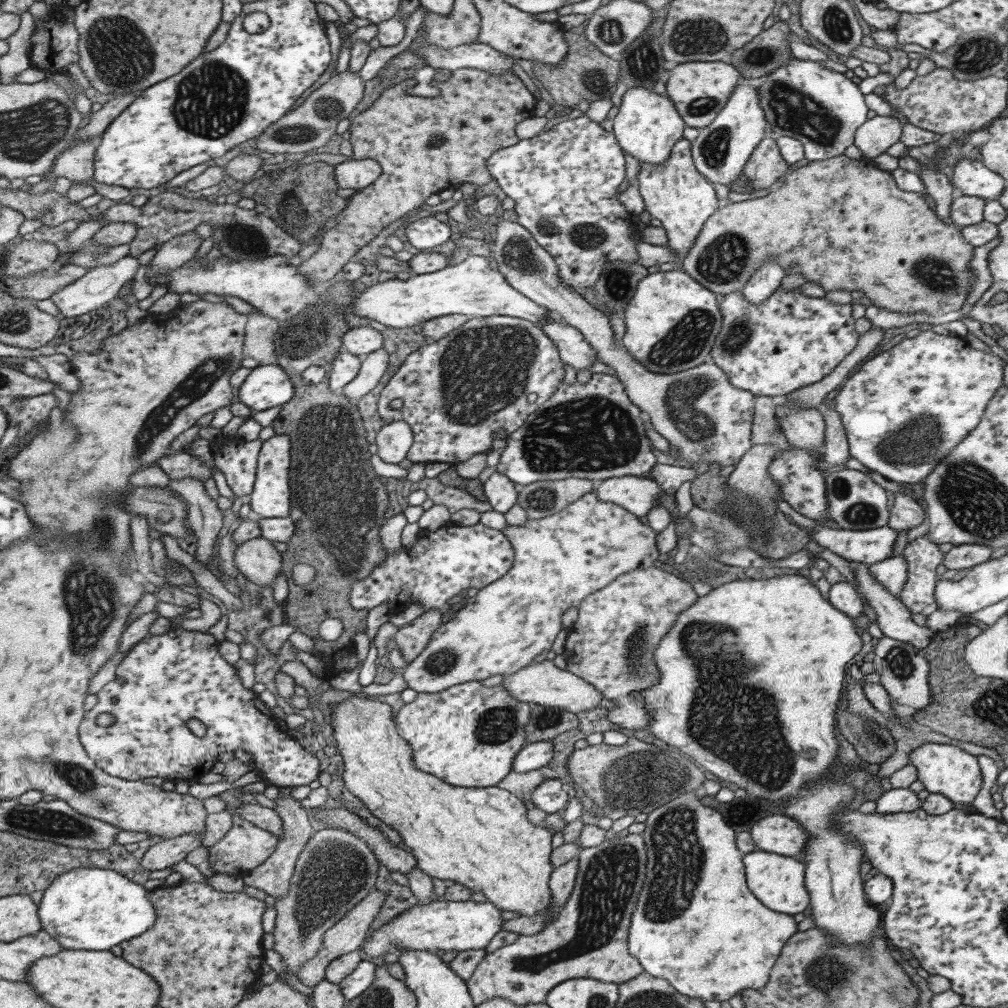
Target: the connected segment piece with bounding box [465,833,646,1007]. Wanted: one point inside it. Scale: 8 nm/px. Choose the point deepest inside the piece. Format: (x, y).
(588, 939)

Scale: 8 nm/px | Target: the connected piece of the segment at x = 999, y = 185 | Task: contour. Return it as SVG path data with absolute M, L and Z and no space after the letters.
M965 157L954 164L949 180L963 195L979 197L985 201L998 200L1001 191L1007 186L1006 180L991 172L980 160Z

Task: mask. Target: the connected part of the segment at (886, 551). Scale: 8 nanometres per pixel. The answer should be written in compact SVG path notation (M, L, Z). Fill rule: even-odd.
M887 525L856 531L815 527L811 540L851 563L871 565L891 556L897 531Z

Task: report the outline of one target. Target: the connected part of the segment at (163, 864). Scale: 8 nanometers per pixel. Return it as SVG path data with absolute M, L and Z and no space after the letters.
M193 833L174 836L159 841L142 854L140 865L148 871L163 870L181 862L188 852L200 845L200 838Z

